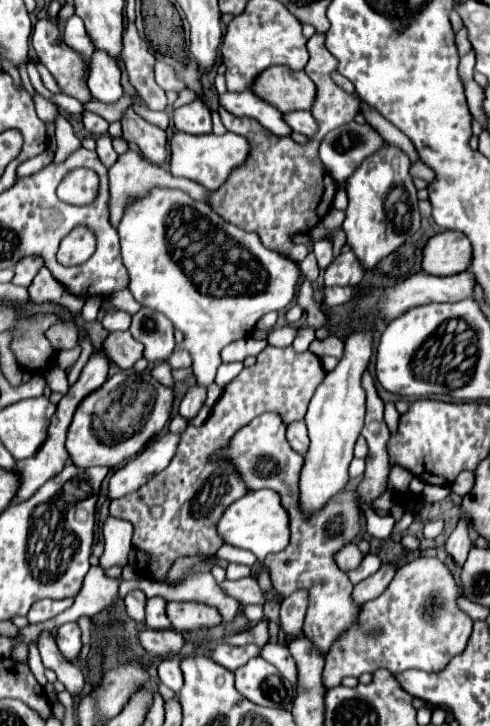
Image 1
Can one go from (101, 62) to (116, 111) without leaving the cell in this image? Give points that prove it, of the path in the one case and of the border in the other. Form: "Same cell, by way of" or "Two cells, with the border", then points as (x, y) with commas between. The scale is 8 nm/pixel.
Two cells, with the border (93, 99), (105, 103), (116, 103), (118, 102), (118, 100), (120, 100), (120, 98), (124, 97), (124, 87), (121, 84), (122, 67)

